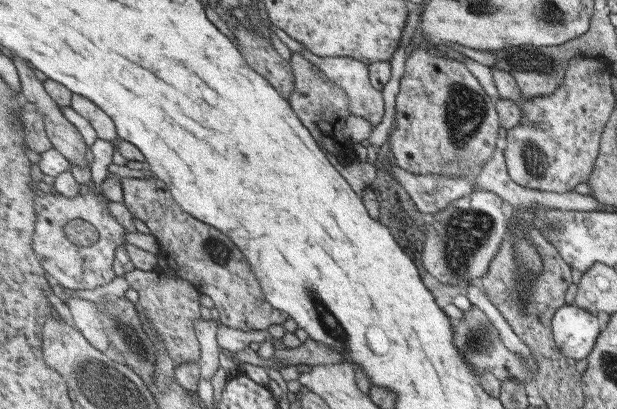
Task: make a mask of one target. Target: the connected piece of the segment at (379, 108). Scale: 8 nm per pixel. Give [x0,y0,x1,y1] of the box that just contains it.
[267,21,383,127]

